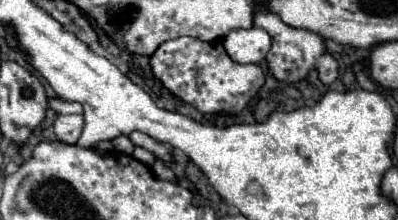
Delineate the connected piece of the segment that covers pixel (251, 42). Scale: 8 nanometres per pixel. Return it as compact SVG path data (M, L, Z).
M233 29L225 39L223 47L235 63L261 63L271 49L271 37L263 29Z

